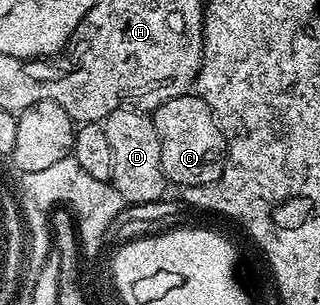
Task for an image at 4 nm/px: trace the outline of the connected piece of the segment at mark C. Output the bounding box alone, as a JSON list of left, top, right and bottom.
[152,92,226,186]

